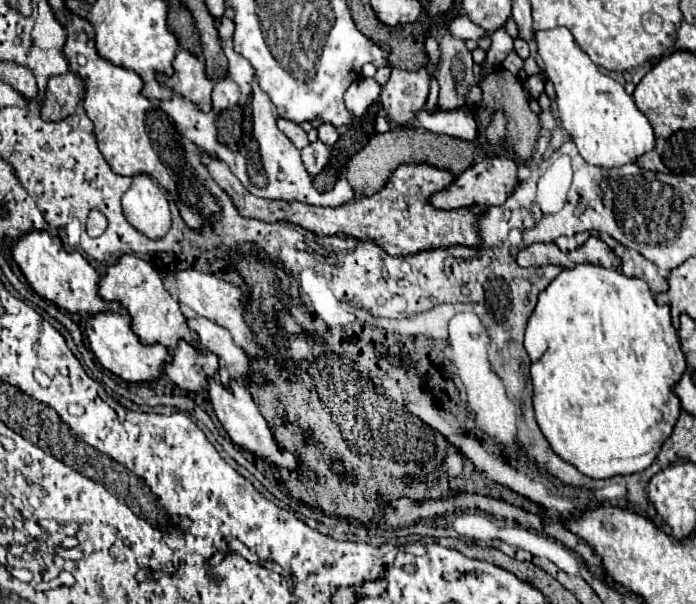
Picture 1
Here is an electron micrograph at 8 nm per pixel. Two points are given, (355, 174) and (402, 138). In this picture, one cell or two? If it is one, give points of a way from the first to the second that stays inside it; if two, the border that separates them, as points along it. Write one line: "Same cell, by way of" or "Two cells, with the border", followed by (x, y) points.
Same cell, by way of (380, 162)

